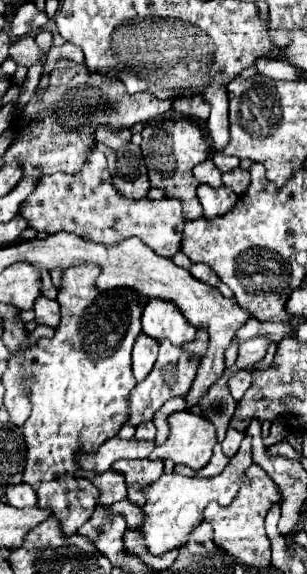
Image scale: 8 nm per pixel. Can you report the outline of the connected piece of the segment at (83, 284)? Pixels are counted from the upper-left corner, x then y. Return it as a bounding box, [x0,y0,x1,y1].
[23,262,143,536]

